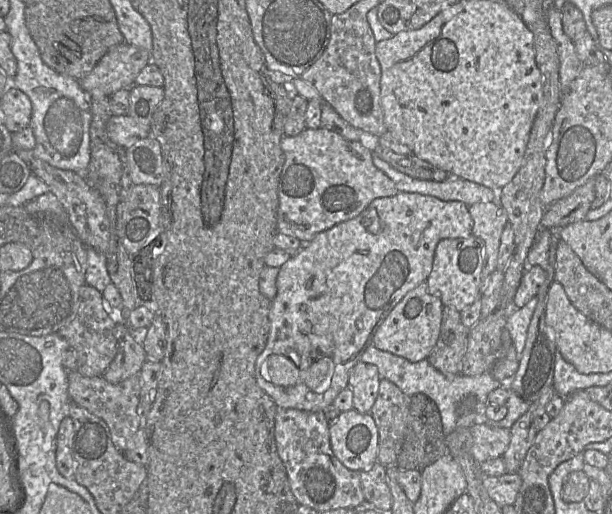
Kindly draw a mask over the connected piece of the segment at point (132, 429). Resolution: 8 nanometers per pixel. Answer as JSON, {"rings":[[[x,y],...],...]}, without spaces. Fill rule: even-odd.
{"rings":[[[77,370],[68,371],[68,394],[71,402],[87,409],[107,424],[113,443],[120,452],[125,452],[128,440],[140,429],[140,418],[137,413],[140,392],[140,372],[118,384],[112,384],[103,376],[85,377]]]}

